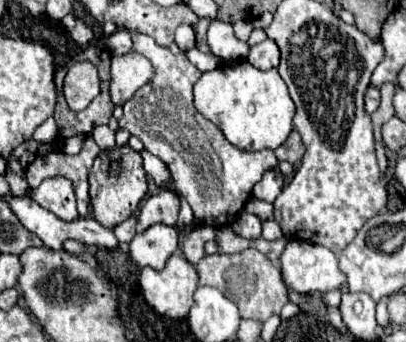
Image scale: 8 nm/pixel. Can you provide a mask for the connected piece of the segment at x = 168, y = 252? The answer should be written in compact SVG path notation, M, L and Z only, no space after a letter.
M157 223L147 231L143 231L141 235L133 237L129 245L129 255L139 267L163 269L167 259L177 251L177 247L179 247L179 229Z

